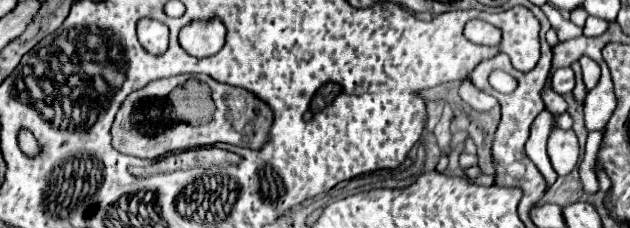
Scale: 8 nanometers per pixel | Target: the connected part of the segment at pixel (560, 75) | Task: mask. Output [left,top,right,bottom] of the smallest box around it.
[552,68,576,96]

